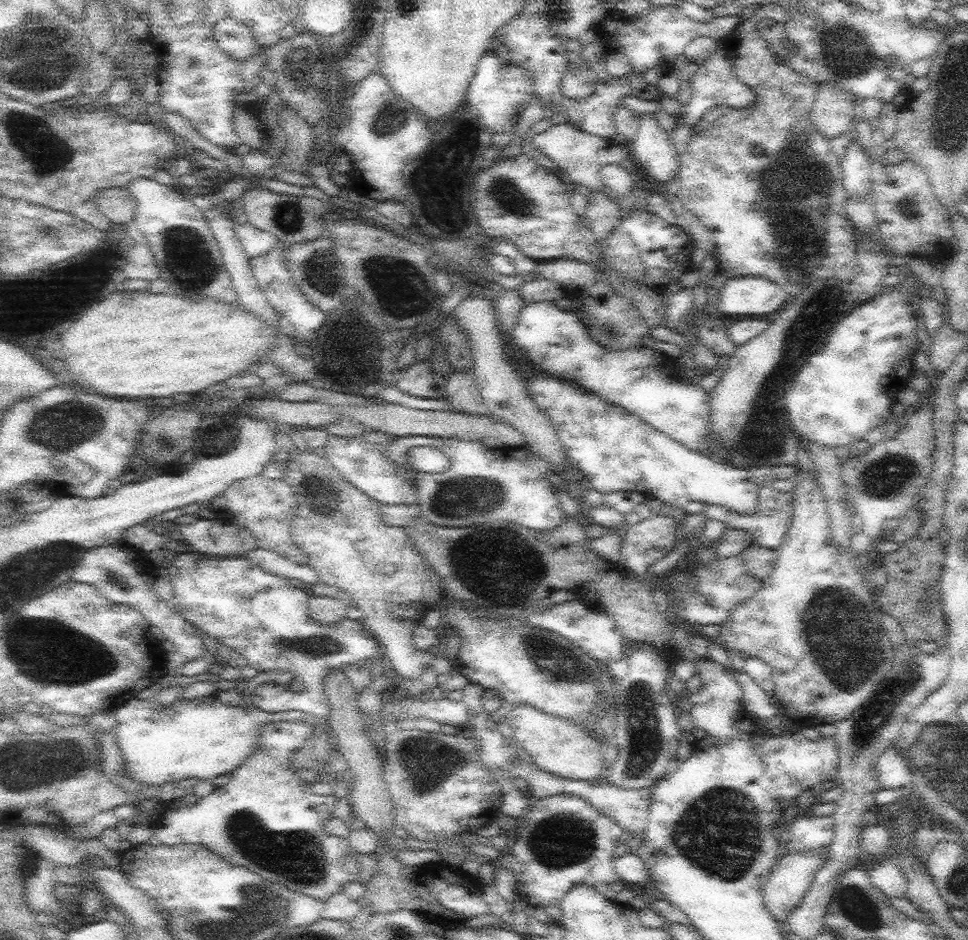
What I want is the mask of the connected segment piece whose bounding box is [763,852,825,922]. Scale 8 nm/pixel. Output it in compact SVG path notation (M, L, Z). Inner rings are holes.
M796 852L780 857L763 892L776 920L787 922L788 915L803 901L824 863L825 857L816 852Z

